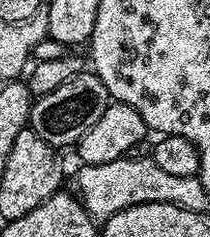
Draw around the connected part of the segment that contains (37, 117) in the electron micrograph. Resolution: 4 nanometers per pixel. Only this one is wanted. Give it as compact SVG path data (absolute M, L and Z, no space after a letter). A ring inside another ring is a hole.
M84 70L76 78L68 78L68 82L52 90L52 94L39 96L31 103L28 127L40 138L44 138L44 142L48 142L51 148L62 150L65 144L77 145L78 140L88 134L92 125L104 115L104 110L108 110L110 103L112 97L104 82L100 82L93 71Z

